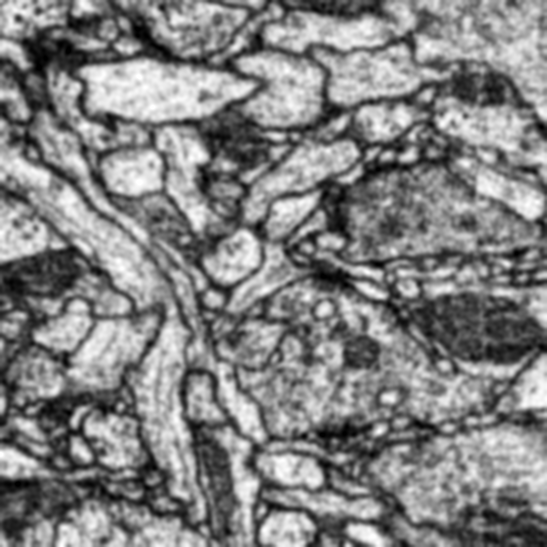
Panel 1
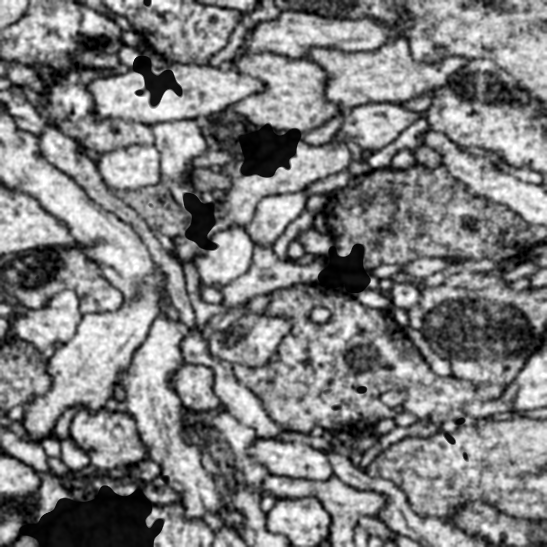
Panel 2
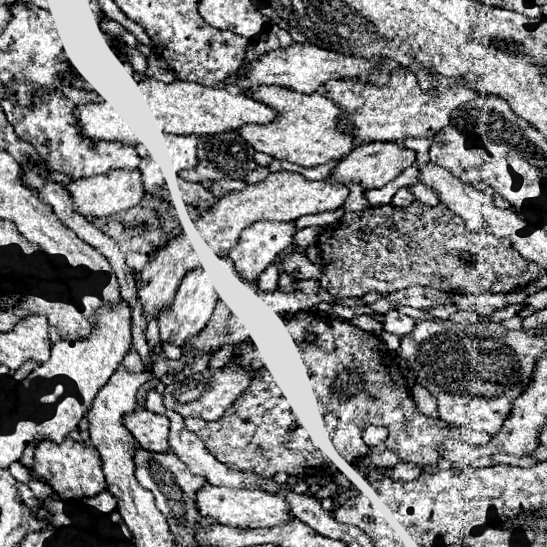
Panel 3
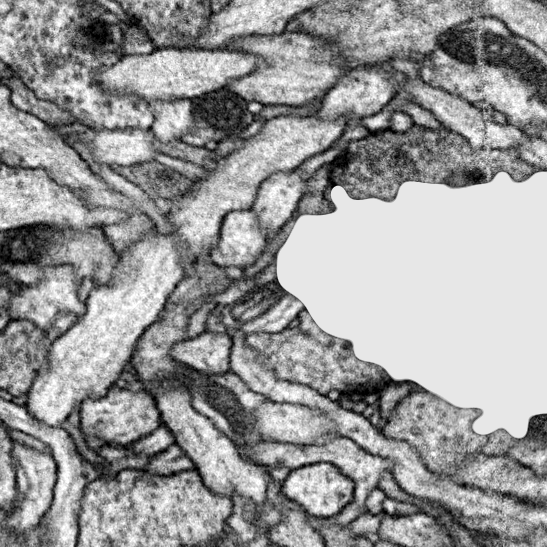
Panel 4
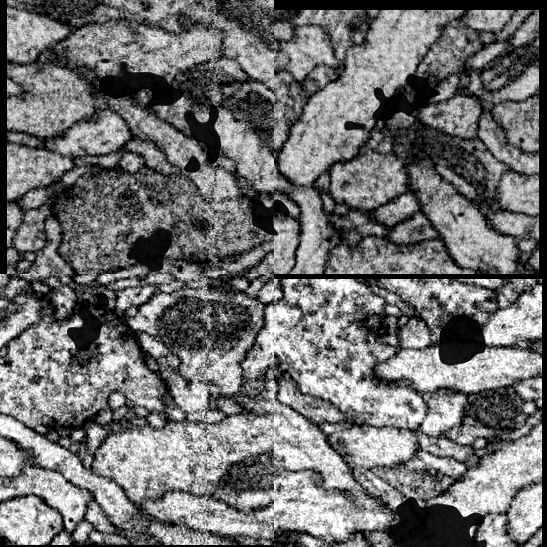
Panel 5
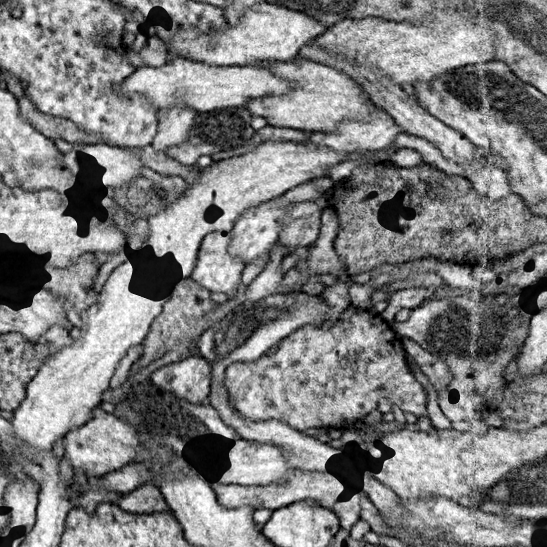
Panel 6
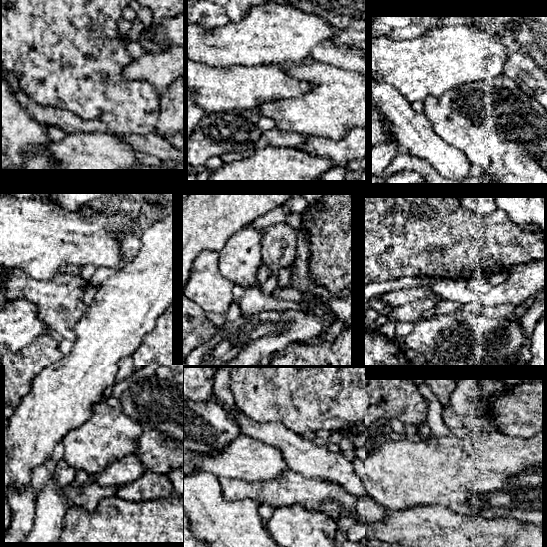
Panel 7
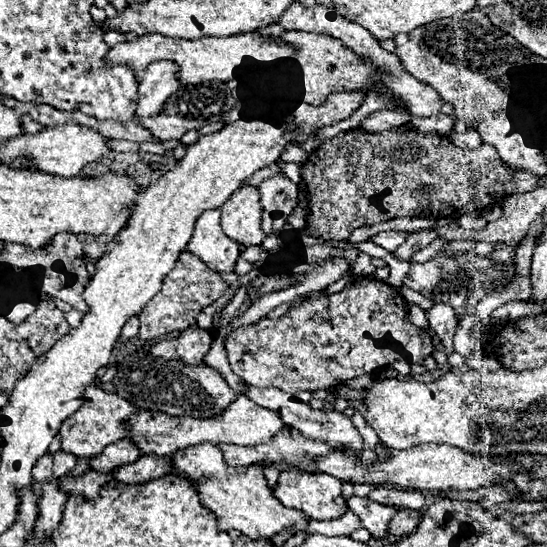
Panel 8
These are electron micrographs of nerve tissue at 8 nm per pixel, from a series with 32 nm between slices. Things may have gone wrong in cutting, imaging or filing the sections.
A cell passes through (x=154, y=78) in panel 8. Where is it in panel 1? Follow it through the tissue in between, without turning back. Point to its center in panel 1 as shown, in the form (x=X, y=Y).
(x=186, y=153)

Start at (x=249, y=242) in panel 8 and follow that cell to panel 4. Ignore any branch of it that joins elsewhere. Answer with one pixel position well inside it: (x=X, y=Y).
(x=278, y=199)

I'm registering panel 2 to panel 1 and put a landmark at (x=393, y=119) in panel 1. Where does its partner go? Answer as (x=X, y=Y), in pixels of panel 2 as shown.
(x=390, y=120)

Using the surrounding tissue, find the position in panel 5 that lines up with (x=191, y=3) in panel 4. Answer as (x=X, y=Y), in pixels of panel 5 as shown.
(x=478, y=297)

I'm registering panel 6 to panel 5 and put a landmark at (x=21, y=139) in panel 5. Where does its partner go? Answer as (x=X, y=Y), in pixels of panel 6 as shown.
(x=288, y=133)

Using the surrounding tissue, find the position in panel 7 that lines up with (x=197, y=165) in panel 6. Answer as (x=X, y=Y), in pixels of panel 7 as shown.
(x=209, y=166)

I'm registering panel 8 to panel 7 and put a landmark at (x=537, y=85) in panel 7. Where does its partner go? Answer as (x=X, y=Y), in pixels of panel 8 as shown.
(x=506, y=17)

